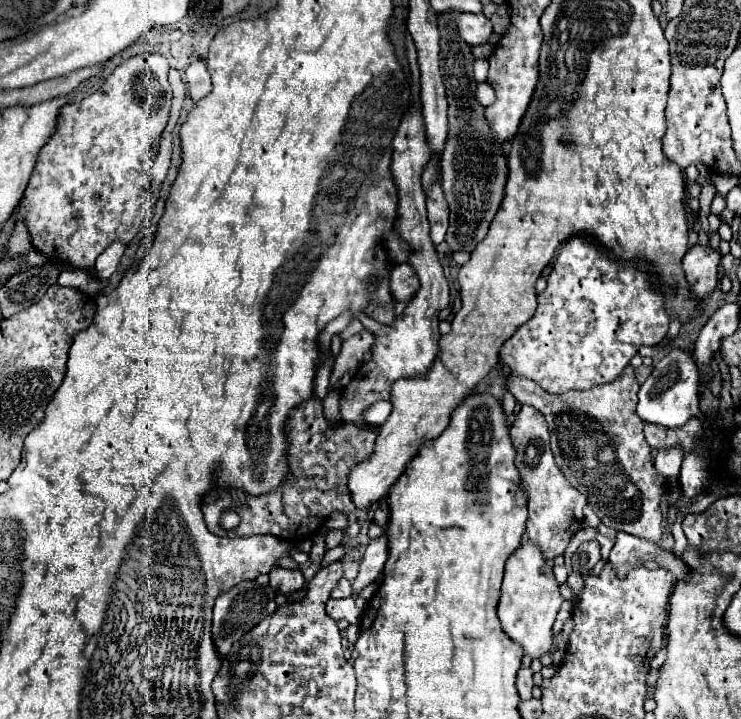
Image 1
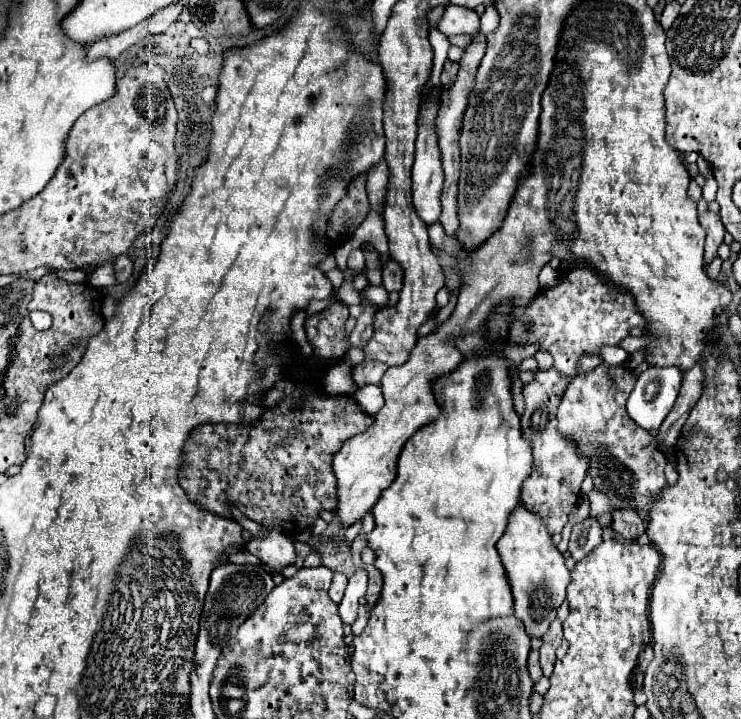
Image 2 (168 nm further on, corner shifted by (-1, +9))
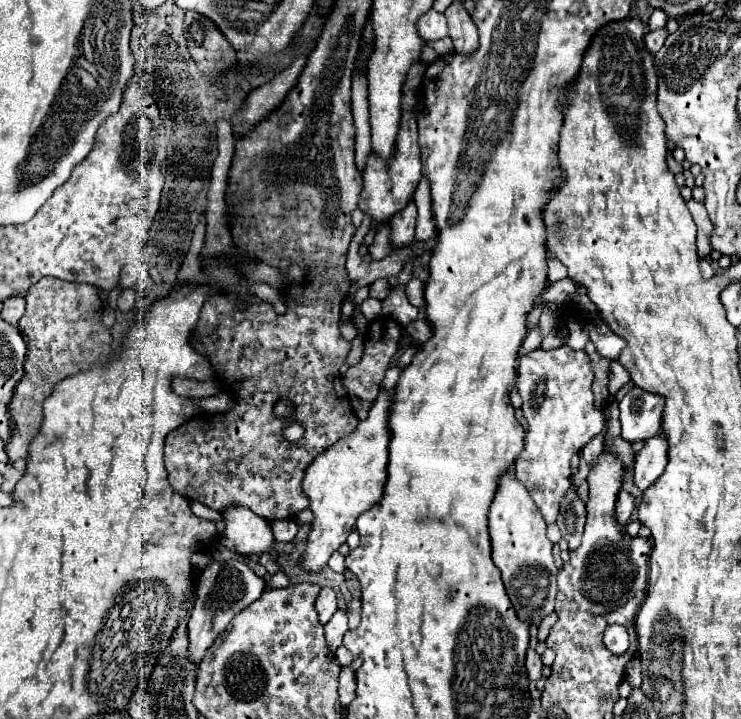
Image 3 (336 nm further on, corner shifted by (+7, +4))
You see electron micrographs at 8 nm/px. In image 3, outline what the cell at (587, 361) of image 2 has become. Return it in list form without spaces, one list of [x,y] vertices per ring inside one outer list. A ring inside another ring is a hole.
[[[562,345],[552,351],[536,349],[526,357],[520,357],[518,361],[518,373],[516,373],[516,389],[522,397],[522,413],[528,421],[528,433],[524,451],[518,455],[514,463],[514,475],[516,479],[526,487],[532,501],[540,509],[546,525],[556,523],[560,503],[566,497],[570,489],[570,459],[584,449],[586,443],[590,443],[596,435],[604,431],[604,415],[594,405],[592,395],[592,369],[590,369],[590,357],[586,351],[574,351],[568,345]]]

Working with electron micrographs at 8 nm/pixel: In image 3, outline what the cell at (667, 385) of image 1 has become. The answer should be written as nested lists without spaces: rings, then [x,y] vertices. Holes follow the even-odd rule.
[[[632,387],[620,401],[622,437],[630,443],[654,437],[662,425],[662,409],[662,395],[646,393],[640,387]]]

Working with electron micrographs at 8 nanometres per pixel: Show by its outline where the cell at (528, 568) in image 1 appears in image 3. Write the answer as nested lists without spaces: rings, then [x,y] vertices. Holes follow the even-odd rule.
[[[510,473],[500,477],[498,493],[488,515],[488,529],[492,541],[492,561],[502,571],[502,581],[518,619],[538,627],[542,619],[554,611],[558,569],[552,557],[552,543],[546,537],[544,519],[534,507],[528,491]]]

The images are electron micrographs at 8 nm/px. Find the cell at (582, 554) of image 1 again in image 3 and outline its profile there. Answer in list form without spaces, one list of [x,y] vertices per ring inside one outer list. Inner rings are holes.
[[[576,487],[568,489],[566,499],[562,501],[562,509],[558,515],[558,527],[562,531],[562,537],[568,541],[568,549],[574,551],[582,543],[584,533],[584,521],[586,521],[586,507],[576,495]]]

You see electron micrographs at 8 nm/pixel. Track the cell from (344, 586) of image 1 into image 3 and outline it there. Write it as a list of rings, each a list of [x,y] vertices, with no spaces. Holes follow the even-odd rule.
[[[324,587],[316,599],[316,611],[318,611],[318,619],[320,623],[328,623],[330,617],[336,613],[338,605],[336,605],[336,593],[330,587]]]

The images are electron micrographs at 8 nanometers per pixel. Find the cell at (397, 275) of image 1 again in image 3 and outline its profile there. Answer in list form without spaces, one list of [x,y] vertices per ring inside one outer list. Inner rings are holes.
[[[378,279],[378,281],[374,281],[372,285],[370,285],[370,297],[374,297],[374,299],[384,299],[386,295],[390,293],[390,283],[388,283],[388,279]]]

